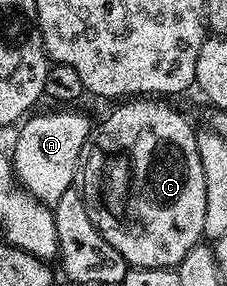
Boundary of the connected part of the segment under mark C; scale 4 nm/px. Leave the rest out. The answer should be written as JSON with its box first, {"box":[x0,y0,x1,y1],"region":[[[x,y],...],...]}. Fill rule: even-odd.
{"box":[79,98,207,269],"region":[[[129,98],[118,103],[117,108],[101,125],[94,127],[89,133],[87,142],[81,151],[81,163],[79,165],[79,187],[81,197],[91,214],[91,222],[123,254],[123,258],[128,262],[130,268],[171,268],[176,269],[178,264],[187,258],[187,254],[194,246],[202,243],[205,231],[203,230],[203,213],[207,211],[207,190],[203,186],[203,165],[199,163],[199,146],[197,145],[197,132],[189,125],[189,120],[181,112],[176,112],[172,108],[172,103],[161,98]]]}

